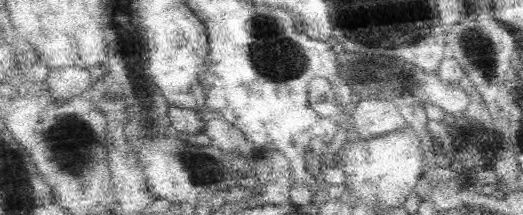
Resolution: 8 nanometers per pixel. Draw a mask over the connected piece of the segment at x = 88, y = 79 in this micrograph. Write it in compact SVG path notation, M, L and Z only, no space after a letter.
M75 65L51 69L45 81L46 93L49 95L48 100L72 99L72 97L86 92L93 81L88 69L82 69Z

